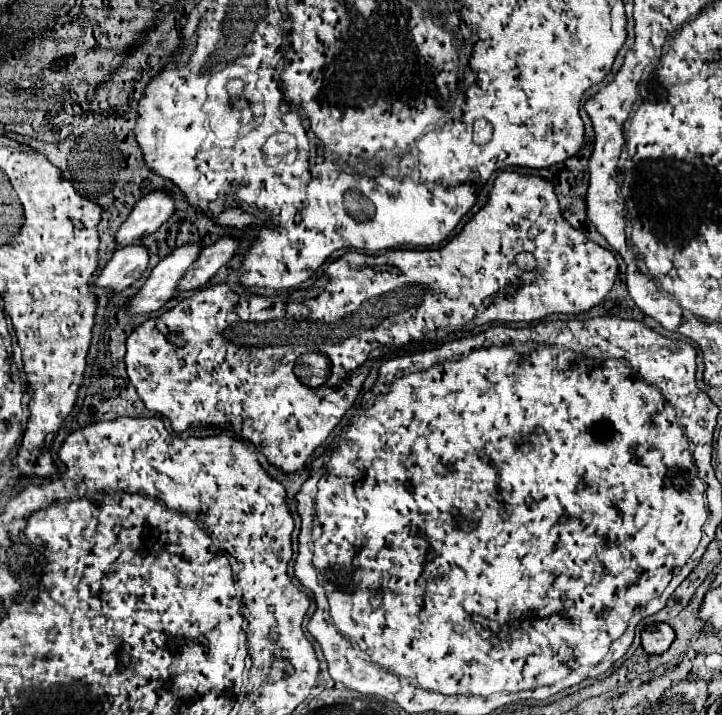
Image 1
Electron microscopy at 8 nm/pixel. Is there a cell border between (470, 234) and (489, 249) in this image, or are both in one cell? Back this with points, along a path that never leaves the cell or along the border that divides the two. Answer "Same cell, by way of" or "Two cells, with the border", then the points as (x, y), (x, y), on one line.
Same cell, by way of (489, 247)

